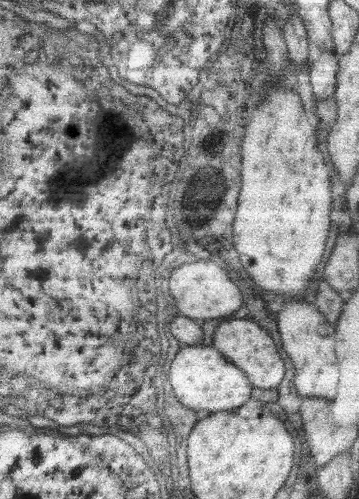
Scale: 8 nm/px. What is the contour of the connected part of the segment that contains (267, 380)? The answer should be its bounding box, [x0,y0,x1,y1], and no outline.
[212,319,284,389]

